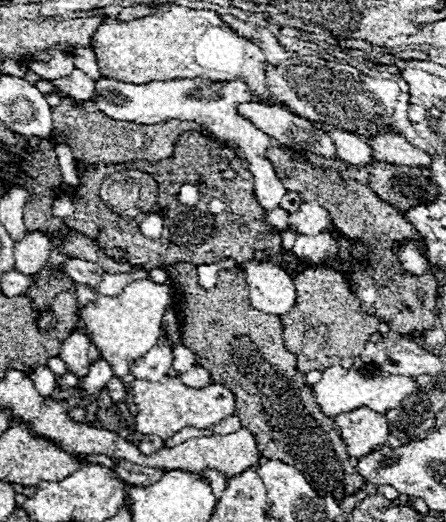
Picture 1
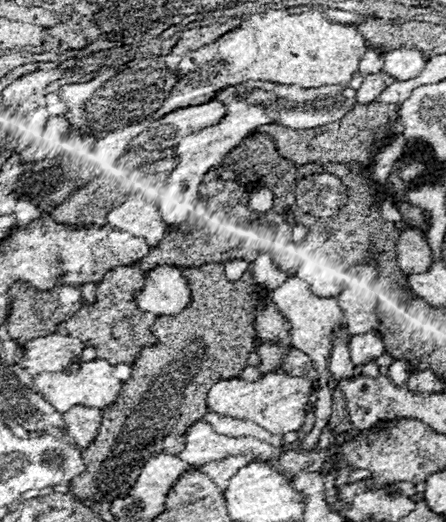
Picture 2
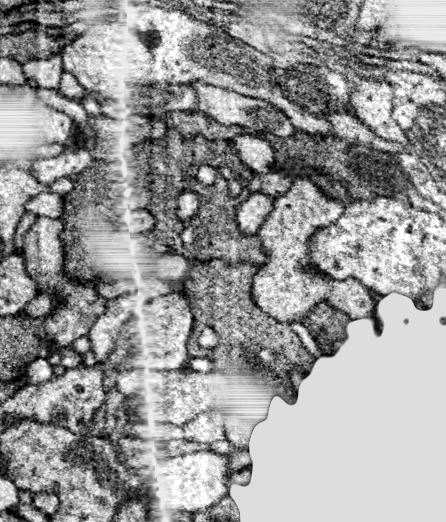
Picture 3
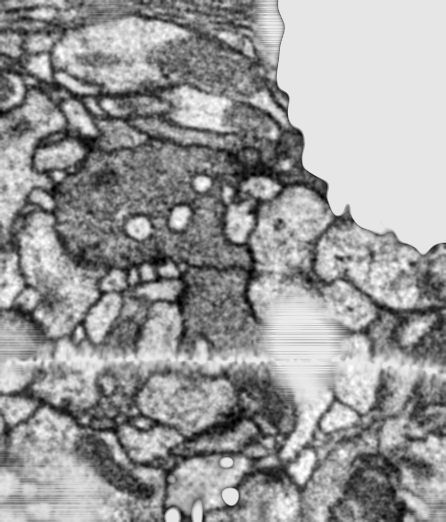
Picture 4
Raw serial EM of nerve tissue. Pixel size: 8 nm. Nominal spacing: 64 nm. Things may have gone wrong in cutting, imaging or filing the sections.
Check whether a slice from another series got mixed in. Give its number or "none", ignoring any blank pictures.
none

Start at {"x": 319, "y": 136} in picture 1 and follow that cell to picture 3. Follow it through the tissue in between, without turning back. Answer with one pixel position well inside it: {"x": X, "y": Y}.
{"x": 227, "y": 107}

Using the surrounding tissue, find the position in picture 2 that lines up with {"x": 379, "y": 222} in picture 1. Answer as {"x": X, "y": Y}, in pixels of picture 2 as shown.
{"x": 61, "y": 220}

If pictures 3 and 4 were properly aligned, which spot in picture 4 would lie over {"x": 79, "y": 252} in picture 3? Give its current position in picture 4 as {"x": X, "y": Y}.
{"x": 73, "y": 244}

